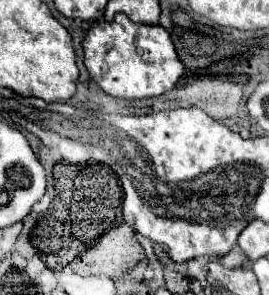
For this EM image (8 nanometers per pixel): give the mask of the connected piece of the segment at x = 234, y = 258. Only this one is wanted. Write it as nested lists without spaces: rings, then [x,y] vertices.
[[[232,250],[230,254],[226,254],[226,256],[218,256],[218,262],[224,266],[224,268],[242,268],[242,266],[246,266],[248,264],[248,260],[246,260],[246,256],[240,252],[240,250]]]

